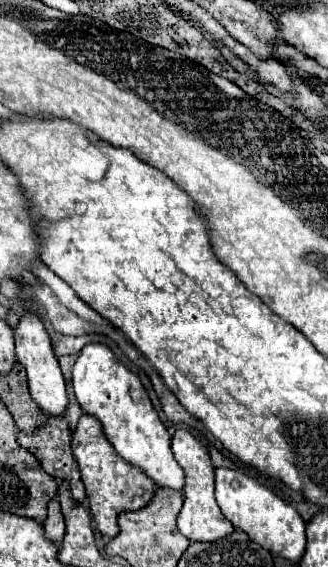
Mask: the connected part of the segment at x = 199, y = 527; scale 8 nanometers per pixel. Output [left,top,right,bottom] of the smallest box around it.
[171,429,235,541]

